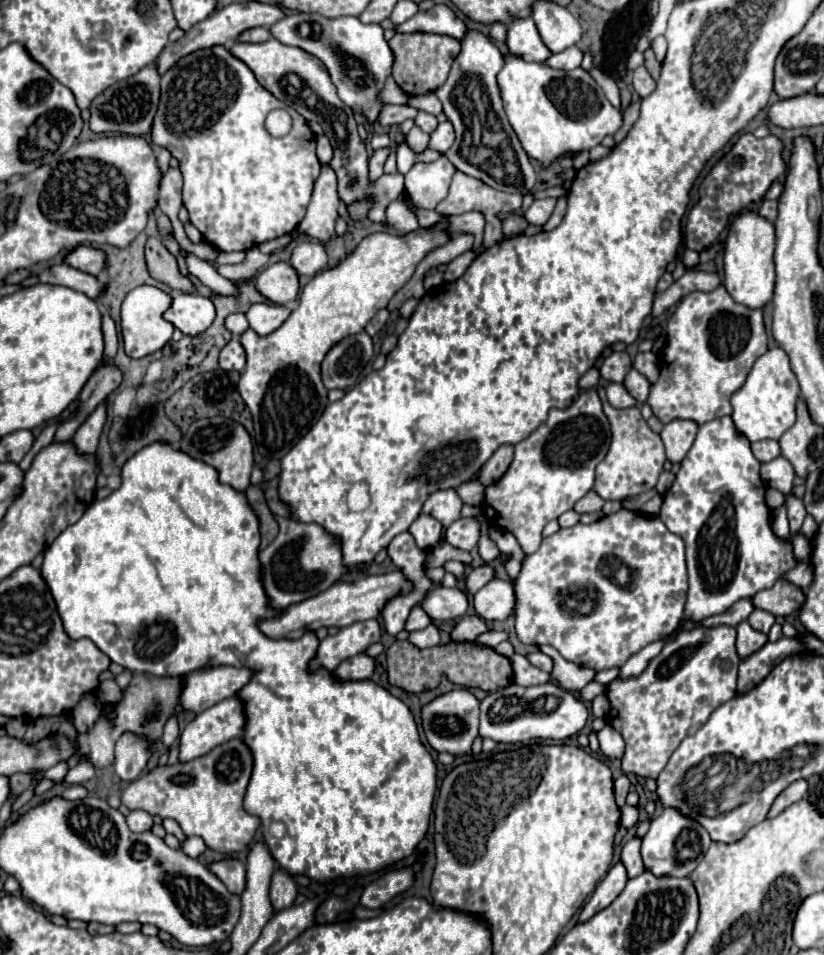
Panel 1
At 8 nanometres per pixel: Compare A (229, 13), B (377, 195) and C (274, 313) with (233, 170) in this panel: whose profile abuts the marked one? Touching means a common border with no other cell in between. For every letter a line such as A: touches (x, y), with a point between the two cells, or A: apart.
A: touches (193, 51)
B: touches (265, 87)
C: apart

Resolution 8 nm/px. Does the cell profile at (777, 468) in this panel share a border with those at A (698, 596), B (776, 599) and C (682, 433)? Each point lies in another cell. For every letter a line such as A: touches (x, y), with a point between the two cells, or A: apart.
A: touches (761, 476)
B: apart
C: apart

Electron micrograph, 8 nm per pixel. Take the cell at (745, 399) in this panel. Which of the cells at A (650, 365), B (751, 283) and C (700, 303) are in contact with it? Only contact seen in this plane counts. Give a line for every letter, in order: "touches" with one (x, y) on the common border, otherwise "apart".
A: apart
B: apart
C: touches (745, 381)

